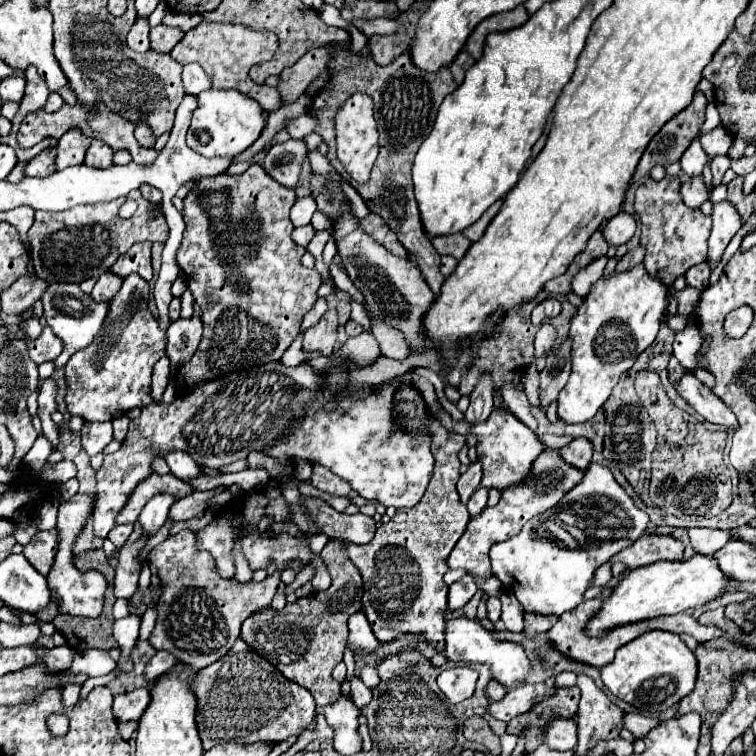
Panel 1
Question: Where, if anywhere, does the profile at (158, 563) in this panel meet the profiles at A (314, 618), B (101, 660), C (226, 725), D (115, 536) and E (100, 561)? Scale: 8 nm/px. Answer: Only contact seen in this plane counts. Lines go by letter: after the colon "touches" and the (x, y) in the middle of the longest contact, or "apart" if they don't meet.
A: touches (248, 617)
B: apart
C: touches (218, 659)
D: apart
E: apart

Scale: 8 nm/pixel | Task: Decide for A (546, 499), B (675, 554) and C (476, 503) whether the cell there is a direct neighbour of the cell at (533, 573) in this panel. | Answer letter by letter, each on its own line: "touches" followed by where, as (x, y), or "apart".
A: touches (529, 520)
B: touches (629, 544)
C: apart

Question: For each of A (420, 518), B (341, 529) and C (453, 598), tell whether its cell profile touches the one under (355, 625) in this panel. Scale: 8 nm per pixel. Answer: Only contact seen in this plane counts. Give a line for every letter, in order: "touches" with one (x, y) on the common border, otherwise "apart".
A: touches (370, 626)
B: apart
C: apart

